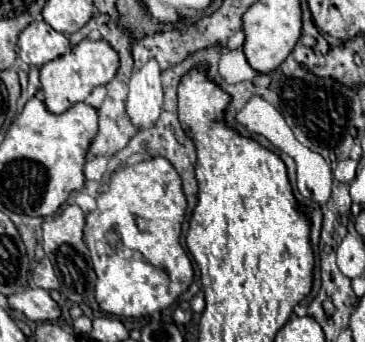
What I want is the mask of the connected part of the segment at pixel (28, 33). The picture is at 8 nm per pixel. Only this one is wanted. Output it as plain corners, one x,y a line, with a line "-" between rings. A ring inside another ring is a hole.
31,22
19,34
17,48
19,48
21,60
41,68
43,64
63,56
69,50
69,40
67,40
67,36
55,32
45,22

